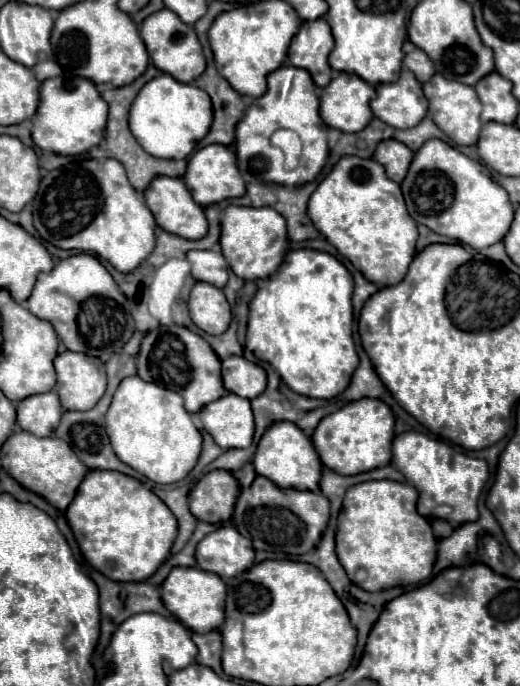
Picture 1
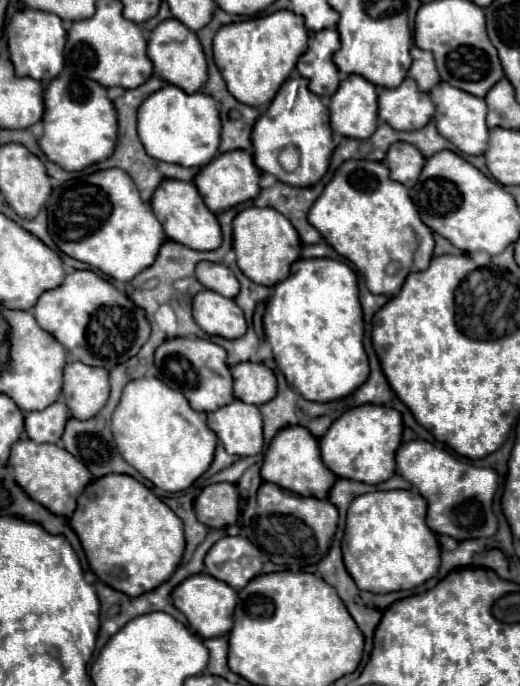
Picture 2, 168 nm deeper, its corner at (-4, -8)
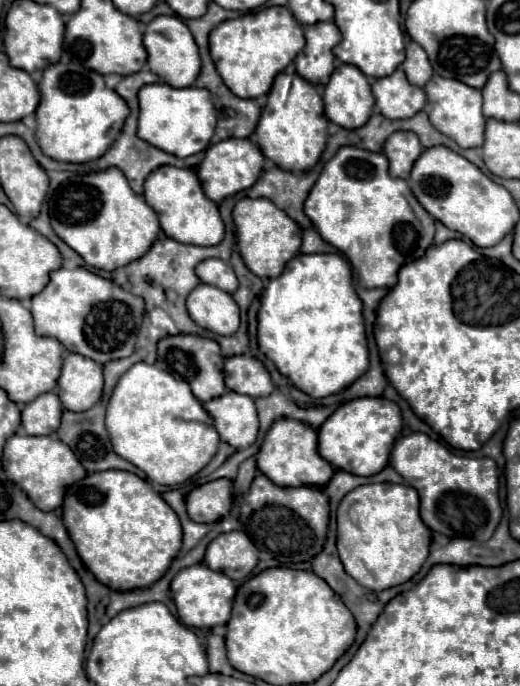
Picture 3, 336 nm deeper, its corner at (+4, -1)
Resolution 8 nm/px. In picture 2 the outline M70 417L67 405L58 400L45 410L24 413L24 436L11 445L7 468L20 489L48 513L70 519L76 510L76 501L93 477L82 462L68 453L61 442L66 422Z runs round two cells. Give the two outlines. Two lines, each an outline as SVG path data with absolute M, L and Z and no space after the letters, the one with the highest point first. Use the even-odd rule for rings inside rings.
M58 400L45 410L24 413L24 436L38 443L61 442L66 422L70 417L67 405Z
M25 437L11 445L7 468L28 497L48 513L66 519L73 515L78 497L93 479L87 467L61 444L38 443Z

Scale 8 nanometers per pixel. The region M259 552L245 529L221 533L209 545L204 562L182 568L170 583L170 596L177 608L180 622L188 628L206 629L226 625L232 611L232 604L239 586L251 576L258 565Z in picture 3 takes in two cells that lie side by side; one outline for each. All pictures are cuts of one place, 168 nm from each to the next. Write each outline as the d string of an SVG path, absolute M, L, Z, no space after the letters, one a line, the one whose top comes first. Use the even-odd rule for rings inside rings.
M245 529L221 533L209 545L204 563L212 571L220 571L238 583L251 576L258 565L259 552Z
M204 562L182 568L170 583L170 596L177 608L180 622L188 628L206 629L226 625L232 611L232 604L239 583L227 578L220 571L212 571Z

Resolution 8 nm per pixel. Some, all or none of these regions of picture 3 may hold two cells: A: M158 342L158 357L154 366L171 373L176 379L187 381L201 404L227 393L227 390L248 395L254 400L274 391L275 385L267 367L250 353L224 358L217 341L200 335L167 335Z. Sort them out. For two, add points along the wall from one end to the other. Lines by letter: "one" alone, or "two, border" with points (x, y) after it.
A: two, border (224, 358), (223, 381), (228, 389)

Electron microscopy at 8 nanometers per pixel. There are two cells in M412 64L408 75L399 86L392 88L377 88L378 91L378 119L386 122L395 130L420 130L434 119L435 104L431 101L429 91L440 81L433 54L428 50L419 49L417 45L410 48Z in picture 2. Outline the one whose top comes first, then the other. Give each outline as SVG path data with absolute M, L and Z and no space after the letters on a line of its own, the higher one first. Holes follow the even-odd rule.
M417 45L410 48L412 64L408 70L410 78L414 78L416 86L424 93L429 93L440 81L433 54L428 50L419 49Z
M410 75L399 86L380 87L377 91L378 119L395 130L420 130L434 119L436 109L430 94L419 90Z

